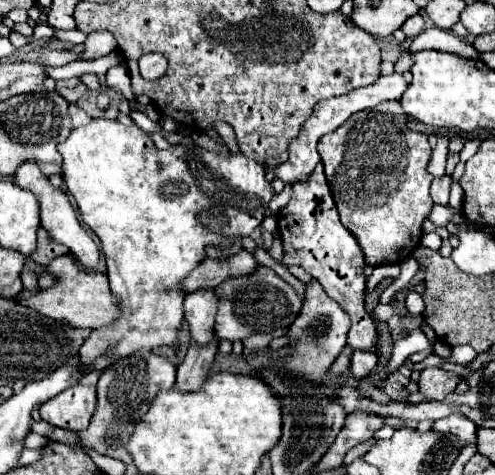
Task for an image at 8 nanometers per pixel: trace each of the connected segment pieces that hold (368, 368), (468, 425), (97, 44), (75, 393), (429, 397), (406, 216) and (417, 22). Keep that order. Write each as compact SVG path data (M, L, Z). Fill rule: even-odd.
M353 351L351 357L351 373L355 379L363 379L367 377L377 365L377 355L371 351Z
M457 413L453 417L435 421L431 429L433 431L449 431L451 435L455 435L461 441L461 449L465 449L469 445L477 445L477 425L473 425L473 421L457 415Z
M91 33L87 35L87 41L85 41L85 51L81 55L81 59L97 59L97 57L103 57L103 55L109 55L117 49L117 41L113 41L113 35L111 33Z
M81 383L65 389L53 399L41 405L41 419L69 431L87 429L93 409L97 403L95 387L85 387Z
M429 367L421 371L421 377L417 381L419 393L425 397L425 401L443 401L459 383L459 375L447 373L441 367Z
M393 101L393 103L387 103L385 107L353 113L343 125L323 135L317 143L317 151L325 165L325 175L327 175L335 205L339 209L341 223L357 237L365 253L367 265L401 263L405 257L409 257L421 243L421 225L433 207L433 201L429 195L429 185L433 177L425 171L431 159L431 145L427 141L427 135L409 131L405 125L405 119L407 115L403 113L401 105Z
M413 15L413 17L409 17L409 21L405 21L405 23L401 25L401 31L403 31L409 39L417 37L423 29L425 29L425 21L423 21L421 15Z

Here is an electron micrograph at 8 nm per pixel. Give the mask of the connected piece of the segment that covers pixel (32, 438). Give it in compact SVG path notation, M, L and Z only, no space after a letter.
M29 433L24 441L24 447L30 449L41 449L48 443L50 443L50 440L46 437L37 435L36 433Z

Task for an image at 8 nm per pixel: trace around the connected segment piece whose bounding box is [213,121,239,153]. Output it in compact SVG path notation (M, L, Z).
M218 121L214 124L213 128L216 130L219 136L225 141L226 146L231 152L239 152L239 147L235 139L235 133L231 125L223 121Z

